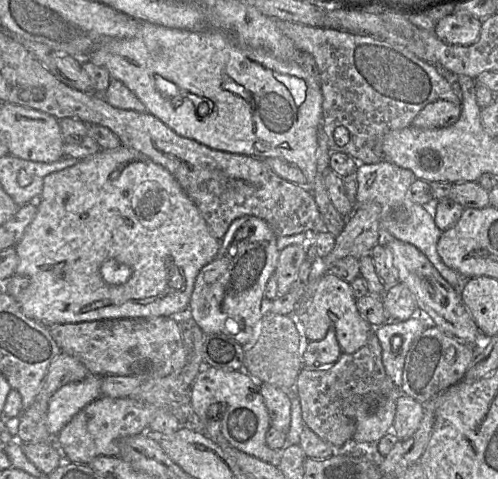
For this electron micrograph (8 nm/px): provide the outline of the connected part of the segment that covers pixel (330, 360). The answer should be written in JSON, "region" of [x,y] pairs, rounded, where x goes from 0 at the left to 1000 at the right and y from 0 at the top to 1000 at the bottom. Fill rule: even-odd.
{"region":[[[669,681],[643,712],[620,712],[608,741],[608,764],[618,770],[649,770],[671,760],[687,733]]]}

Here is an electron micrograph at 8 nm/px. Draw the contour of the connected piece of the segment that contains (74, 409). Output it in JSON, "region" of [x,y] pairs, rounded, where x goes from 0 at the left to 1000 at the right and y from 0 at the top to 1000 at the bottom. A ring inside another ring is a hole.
{"region":[[[177,781],[165,795],[137,800],[106,823],[92,877],[94,898],[104,910],[112,912],[159,858],[205,827],[207,787]]]}

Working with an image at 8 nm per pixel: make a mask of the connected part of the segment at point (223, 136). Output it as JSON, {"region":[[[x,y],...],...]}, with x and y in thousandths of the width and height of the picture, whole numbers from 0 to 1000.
{"region":[[[281,46],[281,61],[271,75],[251,81],[205,81],[183,106],[177,127],[217,146],[225,165],[243,169],[289,217],[293,234],[315,244],[357,282],[392,292],[426,311],[468,322],[494,324],[518,332],[562,330],[592,342],[610,363],[616,392],[624,399],[637,357],[635,315],[637,280],[647,253],[649,198],[643,173],[620,159],[592,127],[566,127],[528,104],[490,98],[446,65],[430,61],[363,63],[319,54],[299,46]]]}

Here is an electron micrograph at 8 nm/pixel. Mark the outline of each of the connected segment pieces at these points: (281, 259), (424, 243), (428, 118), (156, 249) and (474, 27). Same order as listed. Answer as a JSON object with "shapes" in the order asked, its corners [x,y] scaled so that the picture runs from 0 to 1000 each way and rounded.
{"shapes":[[[[580,511],[562,524],[552,564],[558,616],[580,610],[604,551],[614,543],[614,522],[606,511]]],[[[767,334],[753,342],[721,342],[713,363],[717,430],[745,422],[759,424],[765,430],[765,478],[809,505],[831,511],[908,599],[926,605],[938,582],[898,557],[878,528],[878,507],[888,482],[873,468],[869,438],[863,432],[835,426],[823,415],[823,388],[837,374],[831,361],[787,338]]],[[[876,209],[855,219],[829,248],[825,261],[849,269],[878,269],[912,259],[924,244],[926,217]]],[[[247,303],[225,313],[203,311],[189,324],[159,334],[145,349],[94,365],[74,430],[68,459],[30,514],[38,539],[30,572],[58,582],[58,597],[30,624],[54,662],[92,681],[197,668],[359,662],[378,645],[398,570],[434,539],[442,520],[442,501],[422,486],[396,430],[347,365],[285,319]]],[[[920,23],[880,42],[871,71],[896,92],[946,94],[962,79],[968,42],[940,23]]]]}

